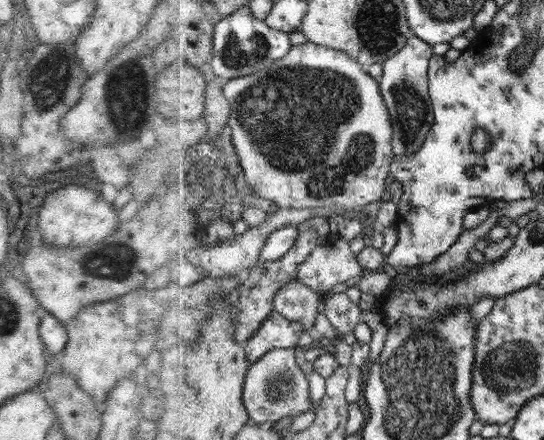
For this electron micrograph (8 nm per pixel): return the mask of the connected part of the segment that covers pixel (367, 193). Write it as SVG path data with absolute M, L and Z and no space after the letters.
M315 42L294 46L287 57L277 61L265 71L254 75L231 80L225 86L226 96L232 105L232 141L239 152L242 166L246 169L246 177L254 190L254 194L272 200L280 208L317 209L324 208L330 212L333 207L338 209L355 209L365 207L369 203L380 202L387 195L387 188L393 179L391 165L397 154L394 150L394 122L382 92L379 81L369 75L368 67L359 63L351 54L340 49L331 49Z

